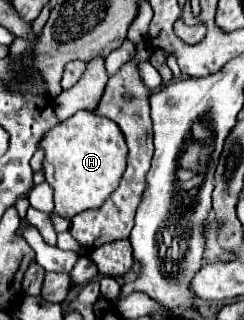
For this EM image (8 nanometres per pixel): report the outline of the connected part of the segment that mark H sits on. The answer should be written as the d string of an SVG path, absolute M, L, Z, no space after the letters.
M79 110L71 118L59 122L43 136L41 148L45 148L45 180L55 190L55 212L67 220L83 210L103 206L117 190L125 172L127 144L121 128L113 120L89 110Z

